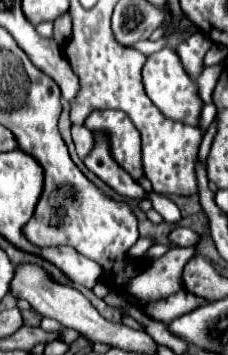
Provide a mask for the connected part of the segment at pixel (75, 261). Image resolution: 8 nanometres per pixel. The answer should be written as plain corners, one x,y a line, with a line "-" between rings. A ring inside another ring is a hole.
47,248
47,252
39,252
39,258
57,266
75,284
93,288
99,282
99,264
79,256
73,248

